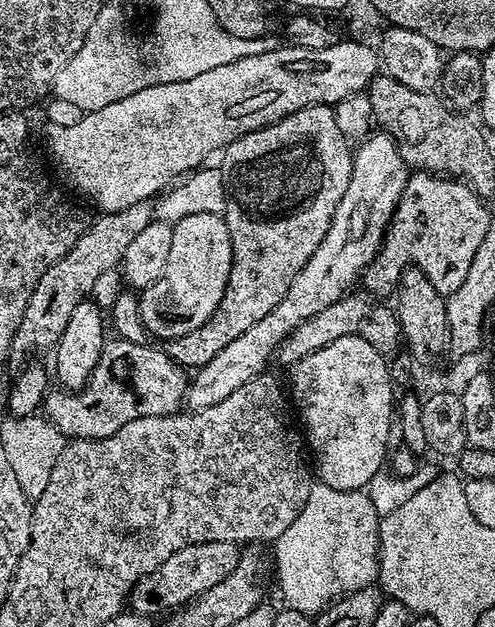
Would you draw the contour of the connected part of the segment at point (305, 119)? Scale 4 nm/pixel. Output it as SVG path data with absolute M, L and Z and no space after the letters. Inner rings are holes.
M328 104L301 108L283 120L236 138L222 149L220 159L226 191L224 219L232 242L232 262L224 298L220 298L220 306L216 306L204 326L196 326L196 330L175 340L163 340L160 344L168 358L187 370L197 370L212 362L212 358L216 358L228 342L240 338L244 330L260 322L260 318L268 318L269 312L280 306L280 298L288 294L292 278L304 270L308 258L316 254L316 246L324 242L332 214L336 214L336 206L340 206L340 198L344 198L344 190L348 190L348 178L352 174L354 161L351 141L340 134L334 109Z

